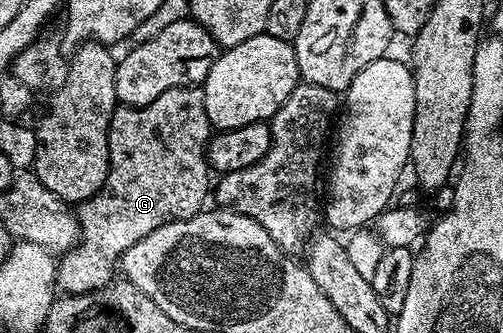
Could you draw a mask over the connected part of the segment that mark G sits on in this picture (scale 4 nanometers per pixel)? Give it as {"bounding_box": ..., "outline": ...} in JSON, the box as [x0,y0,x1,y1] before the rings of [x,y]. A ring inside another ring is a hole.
{"bounding_box":[56,85,211,295],"outline":[[[200,85],[176,86],[146,106],[118,105],[113,111],[109,125],[107,180],[103,188],[95,192],[95,196],[76,207],[81,243],[60,255],[57,262],[56,285],[66,295],[86,294],[88,290],[108,286],[114,281],[121,254],[127,252],[131,244],[139,244],[143,236],[155,232],[155,228],[163,224],[195,216],[206,205],[205,197],[211,194],[211,167],[207,157],[211,127],[207,120],[207,108],[203,104],[204,95],[205,91]]]}

